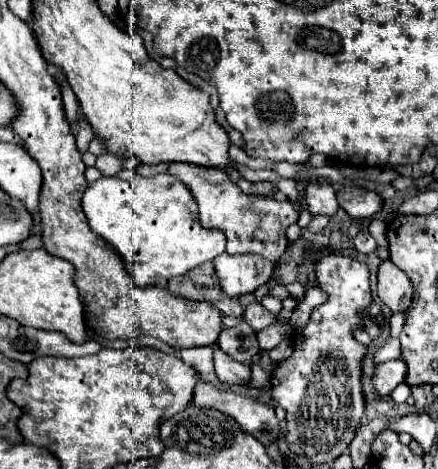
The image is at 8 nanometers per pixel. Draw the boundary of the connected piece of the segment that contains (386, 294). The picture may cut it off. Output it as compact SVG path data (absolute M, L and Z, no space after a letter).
M389 259L381 263L379 267L379 283L377 283L377 295L379 299L393 311L405 311L411 305L413 297L413 285L409 277L393 265Z

